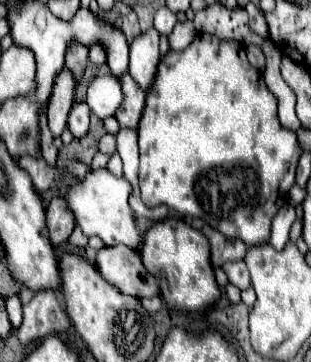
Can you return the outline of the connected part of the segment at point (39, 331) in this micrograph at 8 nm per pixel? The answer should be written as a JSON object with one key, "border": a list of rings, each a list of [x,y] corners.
{"border":[[[53,289],[37,291],[29,305],[23,305],[23,323],[17,335],[23,345],[39,341],[53,333],[65,333],[69,329],[69,317],[61,309]]]}

